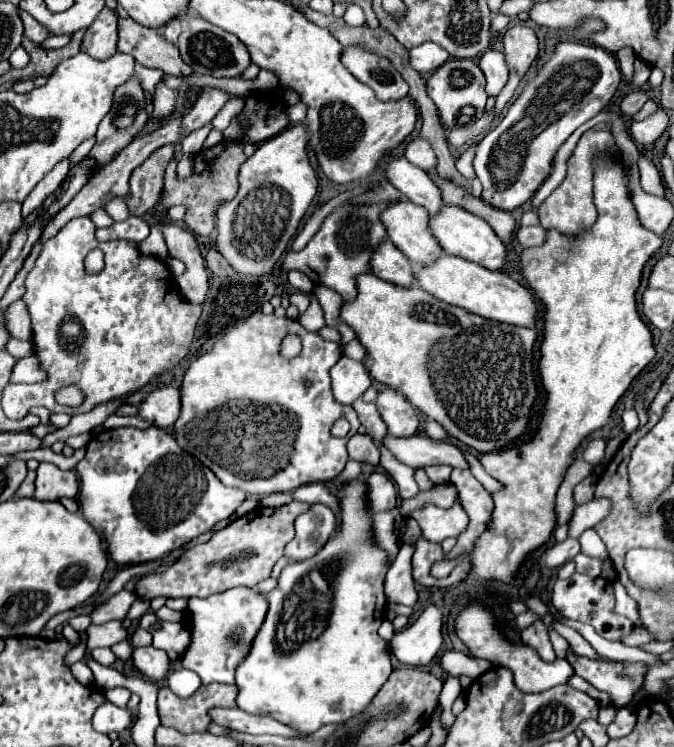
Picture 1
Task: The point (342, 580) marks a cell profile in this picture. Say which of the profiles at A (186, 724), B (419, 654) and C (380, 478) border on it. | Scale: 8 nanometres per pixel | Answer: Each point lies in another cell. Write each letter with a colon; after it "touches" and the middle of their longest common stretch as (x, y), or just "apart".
A: touches (236, 695)
B: touches (389, 650)
C: touches (367, 495)

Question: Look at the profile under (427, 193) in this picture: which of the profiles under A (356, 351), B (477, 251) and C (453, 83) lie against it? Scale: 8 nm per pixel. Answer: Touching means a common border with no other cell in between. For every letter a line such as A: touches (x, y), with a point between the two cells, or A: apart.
A: apart
B: touches (439, 211)
C: apart

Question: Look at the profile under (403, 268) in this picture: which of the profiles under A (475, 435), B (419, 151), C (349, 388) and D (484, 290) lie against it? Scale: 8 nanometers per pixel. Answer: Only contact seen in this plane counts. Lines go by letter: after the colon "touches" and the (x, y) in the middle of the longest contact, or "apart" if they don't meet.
A: touches (391, 283)
B: apart
C: apart
D: touches (415, 277)

